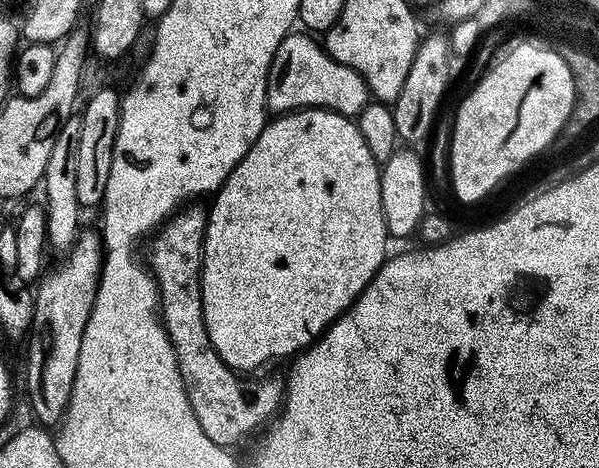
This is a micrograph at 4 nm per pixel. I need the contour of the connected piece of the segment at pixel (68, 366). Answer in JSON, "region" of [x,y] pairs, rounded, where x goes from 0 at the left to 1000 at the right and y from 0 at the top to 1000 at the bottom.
{"region":[[[130,524],[114,538],[110,553],[115,556],[58,630],[60,656],[75,656],[75,701],[82,699],[82,707],[88,707],[88,759],[72,759],[82,771],[82,793],[75,793],[75,861],[82,861],[82,870],[52,870],[52,878],[63,895],[60,902],[82,917],[93,915],[115,876],[115,850],[122,846],[122,816],[132,788],[139,720],[152,686],[162,620],[169,613],[172,536],[167,526]]]}

